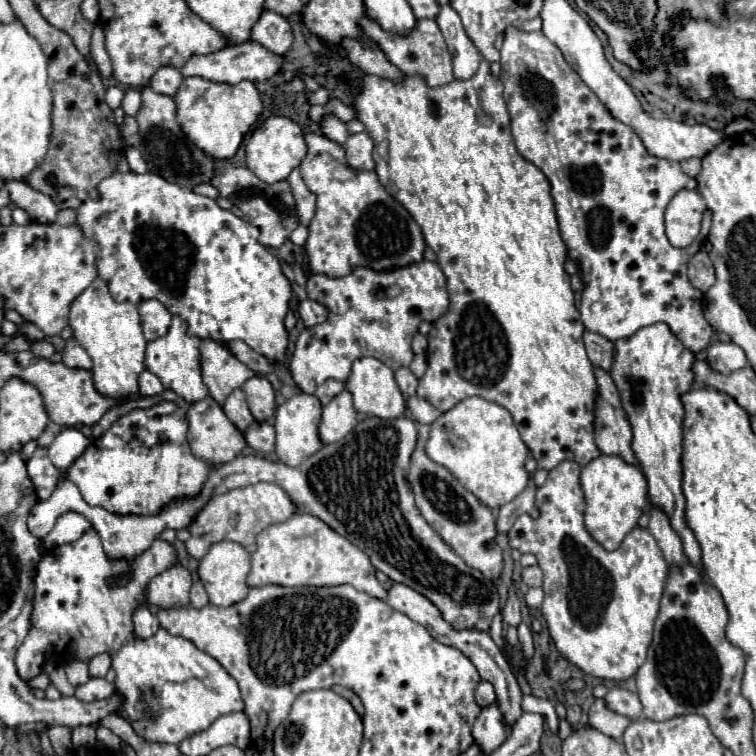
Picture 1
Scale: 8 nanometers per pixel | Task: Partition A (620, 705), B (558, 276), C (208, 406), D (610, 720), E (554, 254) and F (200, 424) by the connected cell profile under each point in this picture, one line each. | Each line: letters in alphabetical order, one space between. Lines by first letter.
A
B E
C F
D

